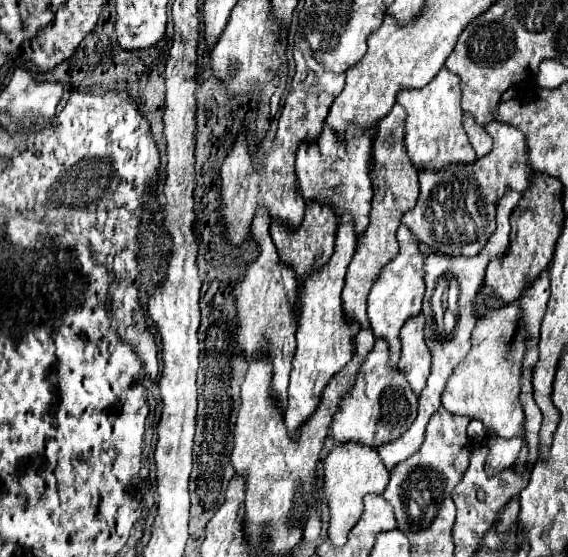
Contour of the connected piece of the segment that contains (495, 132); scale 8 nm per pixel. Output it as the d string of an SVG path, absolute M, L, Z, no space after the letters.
M491 122L487 126L487 132L493 138L493 150L487 156L477 158L473 164L451 164L445 170L423 170L421 172L419 174L421 192L417 198L417 206L413 208L413 212L407 212L401 218L401 222L413 232L417 242L431 246L439 254L477 256L483 250L483 246L487 244L489 236L495 232L495 206L497 206L499 198L509 188L527 190L527 186L529 186L533 170L527 166L527 158L523 158L525 136L521 134L521 130L515 126L503 124L503 122Z

